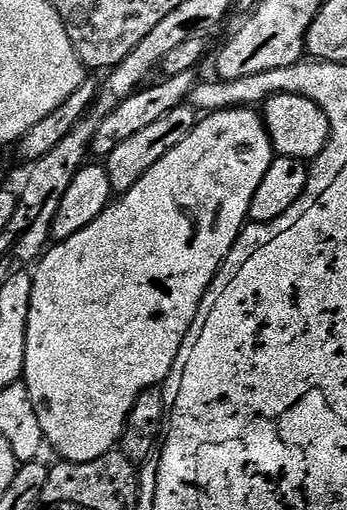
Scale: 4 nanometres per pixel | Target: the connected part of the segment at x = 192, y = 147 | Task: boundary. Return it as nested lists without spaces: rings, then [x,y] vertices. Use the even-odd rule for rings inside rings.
[[[242,104],[236,105],[230,110],[217,110],[208,113],[206,116],[200,117],[195,123],[193,132],[189,132],[189,136],[185,140],[181,140],[181,144],[177,144],[177,148],[170,150],[165,156],[161,156],[161,160],[157,160],[157,164],[153,164],[153,168],[149,168],[149,172],[145,172],[145,176],[141,176],[141,180],[137,180],[137,184],[133,184],[133,188],[129,188],[129,192],[118,195],[112,201],[111,205],[105,208],[105,212],[101,212],[101,216],[97,216],[97,220],[93,220],[93,224],[89,224],[89,228],[81,228],[81,232],[77,232],[77,236],[69,236],[63,242],[55,242],[38,259],[37,265],[33,270],[31,280],[31,307],[29,308],[29,332],[27,333],[27,343],[25,344],[25,368],[23,369],[22,381],[26,382],[29,388],[29,396],[33,396],[33,408],[37,408],[37,420],[41,420],[41,428],[43,429],[43,437],[46,445],[51,446],[59,453],[60,459],[69,462],[88,462],[89,460],[97,460],[97,456],[105,456],[112,453],[119,445],[119,437],[123,434],[125,428],[125,420],[129,416],[129,412],[133,408],[133,404],[137,400],[137,396],[141,396],[141,392],[148,390],[150,386],[159,386],[171,374],[171,369],[176,369],[177,363],[181,358],[181,351],[184,349],[185,343],[188,341],[189,335],[195,326],[195,318],[199,315],[199,305],[205,296],[205,292],[211,286],[211,281],[217,276],[217,272],[221,268],[221,264],[229,256],[229,252],[233,248],[233,244],[238,240],[239,233],[244,226],[248,225],[249,204],[253,204],[253,192],[257,192],[257,184],[261,184],[265,172],[269,172],[269,164],[275,159],[276,153],[271,146],[271,137],[267,134],[267,125],[263,122],[263,115],[258,109],[246,110]]]

